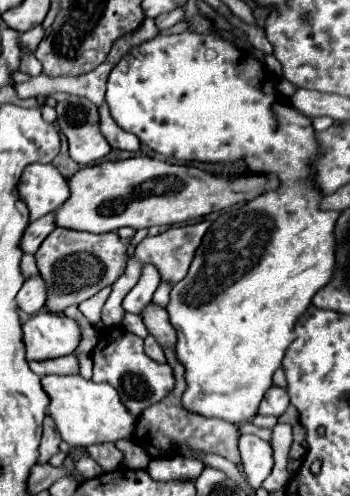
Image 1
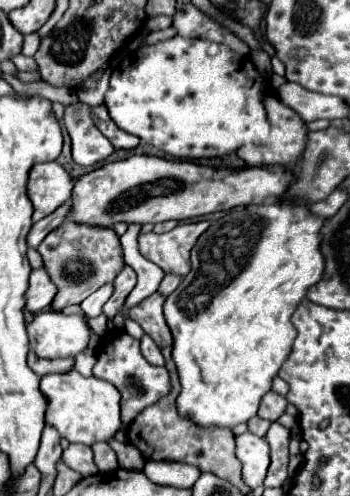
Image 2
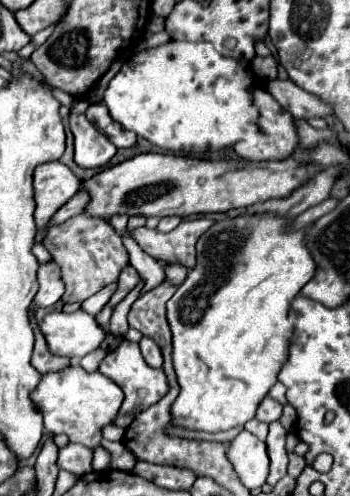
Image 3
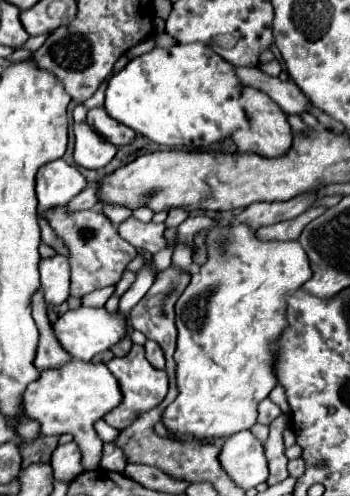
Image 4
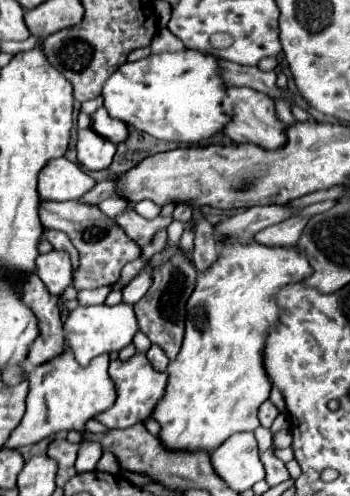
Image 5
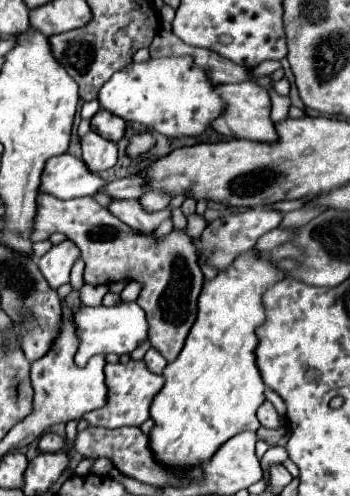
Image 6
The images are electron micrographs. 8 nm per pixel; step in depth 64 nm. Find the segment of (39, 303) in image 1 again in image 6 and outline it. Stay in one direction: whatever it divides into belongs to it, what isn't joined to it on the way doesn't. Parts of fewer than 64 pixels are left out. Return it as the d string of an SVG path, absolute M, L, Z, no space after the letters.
M66 240L58 246L52 246L52 250L46 252L38 260L38 268L44 274L50 288L56 290L62 284L70 282L70 268L72 268L78 254L80 254L80 250L70 240Z

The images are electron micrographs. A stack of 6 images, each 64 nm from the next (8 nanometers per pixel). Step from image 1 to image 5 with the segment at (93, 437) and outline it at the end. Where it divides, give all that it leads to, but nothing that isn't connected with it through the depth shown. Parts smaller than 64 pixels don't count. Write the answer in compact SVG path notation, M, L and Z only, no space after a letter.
M68 348L64 350L64 356L58 356L58 360L50 360L48 364L42 364L40 368L32 370L30 376L30 390L26 396L26 414L20 422L20 426L12 432L6 448L20 448L26 444L34 444L42 438L54 436L62 430L70 432L76 430L82 434L80 440L80 466L76 466L78 472L90 472L96 470L96 464L102 456L102 446L98 442L92 442L86 438L86 422L94 416L102 414L116 402L116 388L114 380L108 374L108 356L100 356L92 360L88 366L80 366L72 352Z

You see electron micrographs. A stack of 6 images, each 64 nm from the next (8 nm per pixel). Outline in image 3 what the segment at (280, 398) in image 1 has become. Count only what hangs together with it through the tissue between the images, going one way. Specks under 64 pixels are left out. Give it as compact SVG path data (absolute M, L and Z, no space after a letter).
M266 396L266 398L260 402L260 406L258 406L258 414L256 414L256 418L262 420L262 422L268 422L268 424L270 424L270 422L278 420L280 416L282 416L282 404L280 404L278 400Z

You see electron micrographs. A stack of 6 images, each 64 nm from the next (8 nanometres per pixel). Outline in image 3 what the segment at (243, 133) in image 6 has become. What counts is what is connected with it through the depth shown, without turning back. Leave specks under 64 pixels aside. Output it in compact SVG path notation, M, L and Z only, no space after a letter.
M256 88L254 92L254 104L260 110L260 132L246 136L240 144L234 146L236 154L244 160L286 160L294 154L298 148L298 132L296 132L296 122L294 116L284 110L266 90Z

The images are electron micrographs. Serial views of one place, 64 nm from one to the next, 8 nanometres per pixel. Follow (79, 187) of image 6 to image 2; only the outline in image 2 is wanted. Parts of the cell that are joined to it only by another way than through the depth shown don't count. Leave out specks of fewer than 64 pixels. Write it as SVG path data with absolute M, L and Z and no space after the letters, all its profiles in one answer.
M44 162L32 166L28 174L28 198L34 206L32 220L38 222L40 218L52 214L58 206L70 200L74 180L58 162Z

